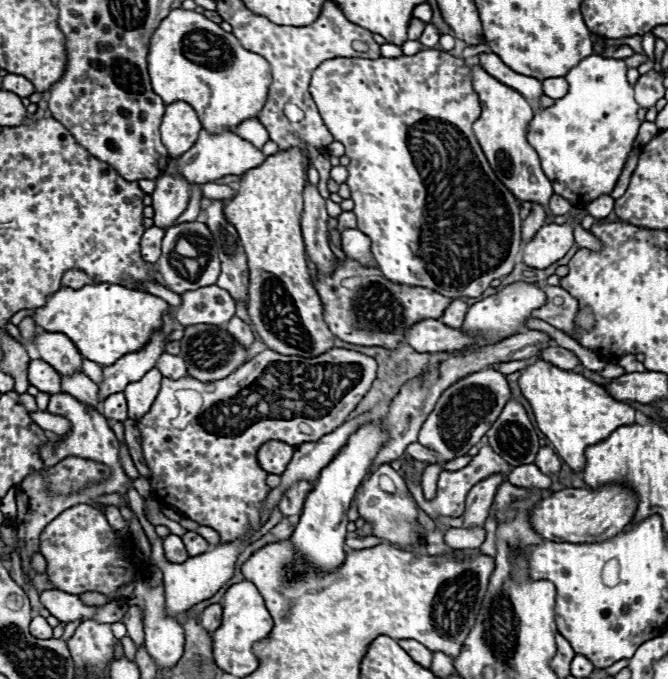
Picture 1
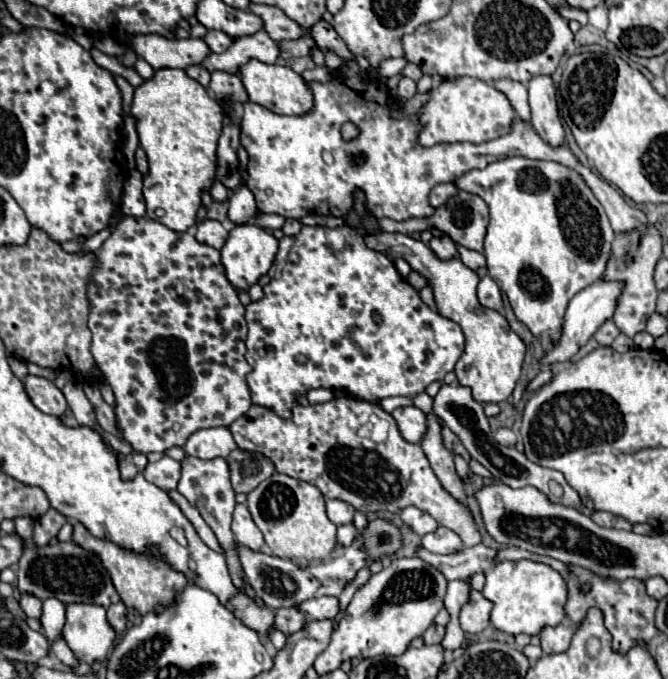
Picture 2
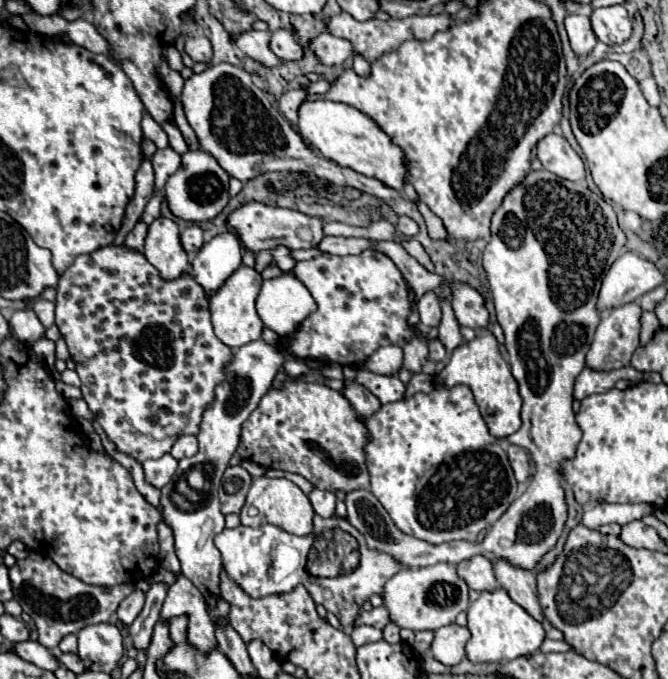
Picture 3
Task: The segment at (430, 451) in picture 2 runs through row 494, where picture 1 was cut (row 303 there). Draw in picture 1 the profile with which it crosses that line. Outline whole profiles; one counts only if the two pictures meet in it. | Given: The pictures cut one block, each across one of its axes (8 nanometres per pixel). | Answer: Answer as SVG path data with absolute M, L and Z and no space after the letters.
M454 300L454 302L446 308L446 312L444 312L444 316L442 316L440 320L442 320L446 326L450 326L450 328L460 328L462 322L464 322L466 312L468 312L468 304L462 302L462 300Z

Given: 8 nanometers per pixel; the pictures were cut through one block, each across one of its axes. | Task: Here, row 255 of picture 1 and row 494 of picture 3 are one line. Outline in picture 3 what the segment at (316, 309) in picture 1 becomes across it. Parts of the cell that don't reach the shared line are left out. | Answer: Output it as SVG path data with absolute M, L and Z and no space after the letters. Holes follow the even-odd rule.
M266 476L252 480L252 486L248 490L246 502L240 512L240 520L244 526L258 528L262 524L274 524L296 536L308 536L312 532L312 516L314 516L314 508L310 504L308 496L294 482L290 482L286 478L266 478ZM250 508L256 508L258 514L248 516Z

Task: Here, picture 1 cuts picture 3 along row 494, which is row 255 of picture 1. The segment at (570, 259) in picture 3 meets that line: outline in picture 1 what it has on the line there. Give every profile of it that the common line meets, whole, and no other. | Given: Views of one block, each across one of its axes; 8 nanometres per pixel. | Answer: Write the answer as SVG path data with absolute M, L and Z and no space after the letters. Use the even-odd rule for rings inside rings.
M544 224L532 240L522 246L522 262L530 268L548 268L558 262L574 244L572 226ZM346 228L342 232L342 250L346 252L348 258L364 264L364 266L370 266L370 268L378 268L374 256L372 256L372 250L370 250L370 240L368 236L364 236L360 230L356 228Z

